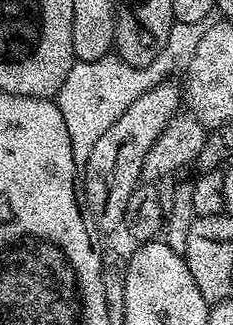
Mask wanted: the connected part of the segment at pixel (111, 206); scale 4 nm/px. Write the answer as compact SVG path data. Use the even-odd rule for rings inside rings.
M164 82L153 86L147 93L141 94L139 98L127 110L109 130L102 134L93 145L90 151L89 160L81 168L81 196L85 201L85 212L89 217L90 223L99 228L116 228L118 229L123 223L125 206L129 202L129 194L141 183L141 166L145 162L145 154L149 154L149 146L157 142L161 130L165 130L167 123L173 119L181 108L181 88L173 82Z

